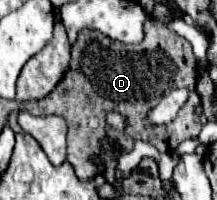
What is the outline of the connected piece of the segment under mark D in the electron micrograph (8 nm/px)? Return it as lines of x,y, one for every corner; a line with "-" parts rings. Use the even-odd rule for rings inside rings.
148,17
144,23
144,41
140,45
116,43
100,31
82,31
78,41
72,45
70,69
60,81
60,85
46,97
34,103
24,103
22,109
32,115
60,115
68,121
68,163
74,167
78,179
88,181
104,173
104,165
94,163
94,155
104,149
104,139
112,139
120,153
130,153
134,139
122,139
120,131
106,125
104,117
110,109
118,109
128,117
130,133
136,139
148,141
162,153
172,153
184,139
196,137
200,133
200,117
194,111
200,105
200,95
196,93
198,63
194,59
190,43
178,33
164,27
156,17
-
176,87
188,87
190,97
184,105
192,107
192,113
180,115
166,127
144,127
144,115
154,107
164,95

